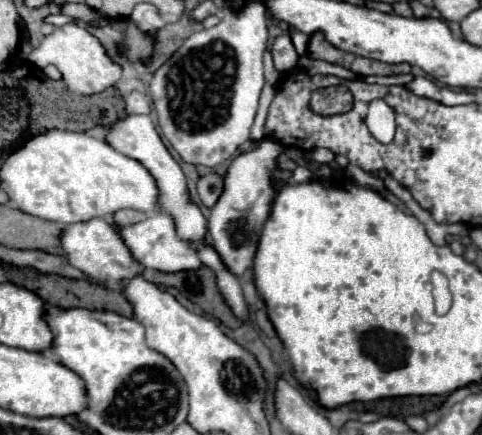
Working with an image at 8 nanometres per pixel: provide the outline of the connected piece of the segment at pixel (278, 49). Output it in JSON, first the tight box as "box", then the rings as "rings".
{"box":[271,34,299,72],"rings":[[[291,34],[277,36],[275,42],[273,42],[273,48],[271,48],[271,54],[273,54],[275,68],[279,72],[291,70],[297,64],[297,58],[299,58],[299,54],[297,54],[293,42],[291,42]]]}

